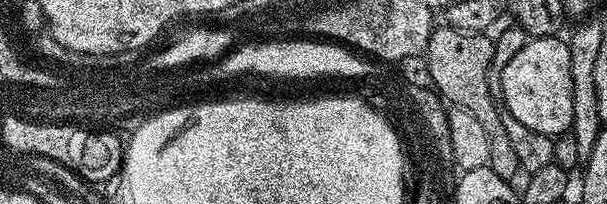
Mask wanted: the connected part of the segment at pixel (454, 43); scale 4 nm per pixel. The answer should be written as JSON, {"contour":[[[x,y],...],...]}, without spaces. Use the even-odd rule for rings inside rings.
{"contour":[[[445,24],[442,31],[433,38],[430,62],[438,82],[437,94],[446,103],[467,108],[487,131],[487,140],[491,140],[489,169],[495,172],[495,176],[513,180],[519,174],[515,152],[511,149],[511,140],[507,140],[507,128],[503,128],[498,99],[494,91],[493,94],[489,91],[489,70],[494,69],[493,38],[485,32],[469,33]]]}

